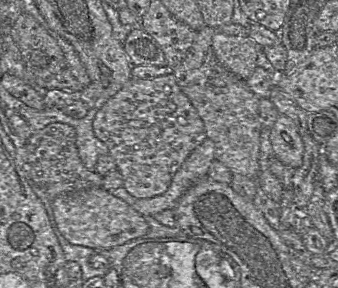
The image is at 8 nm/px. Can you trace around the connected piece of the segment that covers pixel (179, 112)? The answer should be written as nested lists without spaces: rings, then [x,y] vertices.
[[[173,73],[155,77],[153,79],[141,79],[132,77],[121,90],[114,96],[101,102],[93,121],[93,130],[96,137],[104,142],[109,150],[109,154],[116,163],[116,169],[120,171],[123,177],[123,187],[135,198],[152,198],[163,194],[169,187],[174,173],[179,169],[189,154],[199,146],[207,137],[203,120],[199,116],[196,108],[191,103],[187,95],[181,90]]]

